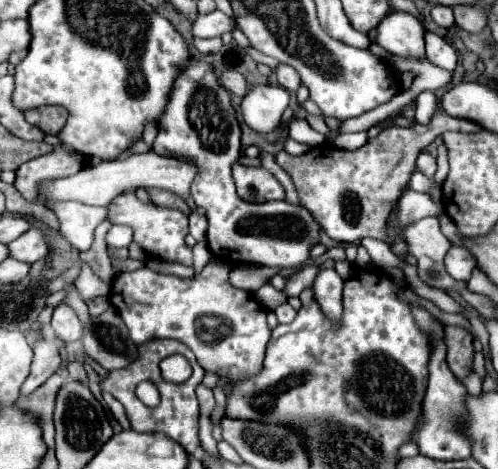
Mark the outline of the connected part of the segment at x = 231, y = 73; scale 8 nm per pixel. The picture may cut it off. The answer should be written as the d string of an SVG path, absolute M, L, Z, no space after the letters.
M226 70L226 72L222 72L222 74L218 76L218 80L220 80L220 84L222 84L228 92L232 92L232 94L236 94L236 96L244 96L246 90L248 90L248 84L246 84L244 76L242 76L240 72L236 72L236 70Z

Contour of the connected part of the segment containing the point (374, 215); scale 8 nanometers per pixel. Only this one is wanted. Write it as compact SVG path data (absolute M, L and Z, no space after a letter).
M438 112L432 116L428 126L416 124L414 128L388 126L376 138L368 140L362 148L356 150L340 150L332 144L314 146L302 156L290 156L280 150L276 154L276 162L292 176L292 182L300 194L300 202L304 208L312 212L322 230L336 242L354 242L362 238L378 238L386 240L384 226L386 214L400 198L404 186L410 180L412 170L416 168L416 156L422 148L426 148L436 136L446 130L472 132L480 130L470 120L452 118L446 112Z

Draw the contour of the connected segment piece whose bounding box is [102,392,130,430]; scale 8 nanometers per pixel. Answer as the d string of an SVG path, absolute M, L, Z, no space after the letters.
M102 392L102 396L104 396L104 400L106 400L106 404L108 404L110 412L112 412L112 416L114 416L114 418L118 420L118 424L122 426L122 430L128 430L128 428L130 428L130 424L128 424L128 418L126 418L124 406L122 406L120 402L116 402L116 398L114 398L112 394L106 394L106 392Z

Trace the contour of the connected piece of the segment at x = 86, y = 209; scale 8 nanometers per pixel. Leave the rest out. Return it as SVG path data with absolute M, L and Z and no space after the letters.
M60 202L52 210L58 216L62 236L78 250L92 246L94 230L106 218L106 208L92 208L80 202Z

